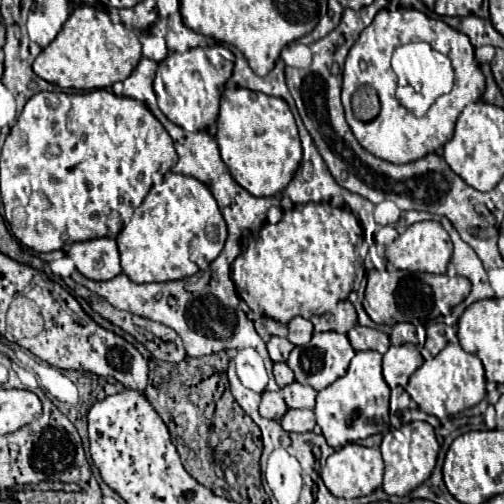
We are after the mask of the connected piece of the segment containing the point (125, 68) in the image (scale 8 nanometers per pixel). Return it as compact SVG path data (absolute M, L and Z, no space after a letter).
M83 5L69 15L55 41L39 53L33 63L33 71L57 87L89 91L111 87L115 81L125 81L139 59L141 41L133 29L113 21L103 9Z

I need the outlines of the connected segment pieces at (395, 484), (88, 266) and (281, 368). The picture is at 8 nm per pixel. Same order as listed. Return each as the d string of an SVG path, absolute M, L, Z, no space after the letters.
M411 421L399 429L391 429L381 443L381 453L385 461L385 477L383 477L383 491L387 495L397 495L405 497L409 495L417 485L429 479L437 453L439 453L439 443L435 439L435 431L429 423L425 421Z
M111 237L73 243L69 257L77 271L93 281L109 281L121 273L117 243Z
M275 363L273 365L273 375L275 375L275 381L277 381L279 387L285 387L285 385L289 385L289 383L295 381L293 379L293 371L289 369L287 363Z

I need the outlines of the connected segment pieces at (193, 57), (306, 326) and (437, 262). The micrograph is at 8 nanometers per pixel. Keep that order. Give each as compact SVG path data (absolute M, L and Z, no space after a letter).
M217 43L207 47L205 51L201 47L189 49L185 53L171 53L158 64L157 72L153 80L153 89L157 97L159 109L165 113L169 121L183 127L185 131L203 131L211 127L217 121L219 113L219 97L227 80L231 77L234 67L234 55L223 44Z
M295 317L289 321L289 341L293 345L307 345L313 337L313 325L311 321L303 319L303 317Z
M421 221L407 227L403 235L399 235L391 245L387 245L385 257L397 267L413 273L445 273L449 259L453 253L451 239L447 231L437 221Z

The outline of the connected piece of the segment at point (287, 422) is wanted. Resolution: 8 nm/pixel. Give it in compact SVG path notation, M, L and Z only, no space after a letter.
M289 409L283 419L281 427L289 433L307 433L315 427L315 413L311 409Z

